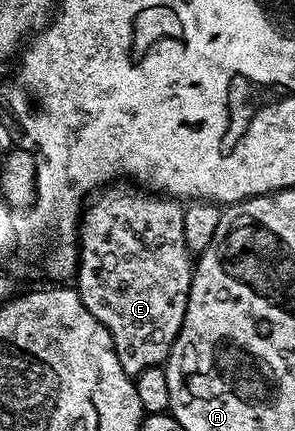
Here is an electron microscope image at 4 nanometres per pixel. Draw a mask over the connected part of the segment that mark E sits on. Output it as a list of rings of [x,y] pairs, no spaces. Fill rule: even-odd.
[[[119,187],[104,188],[94,198],[96,201],[84,211],[83,221],[81,217],[77,288],[81,303],[85,303],[87,310],[109,331],[117,359],[121,359],[121,367],[134,379],[149,367],[163,365],[171,354],[187,310],[193,254],[185,239],[184,206],[176,198],[149,195],[143,187],[115,188]]]

